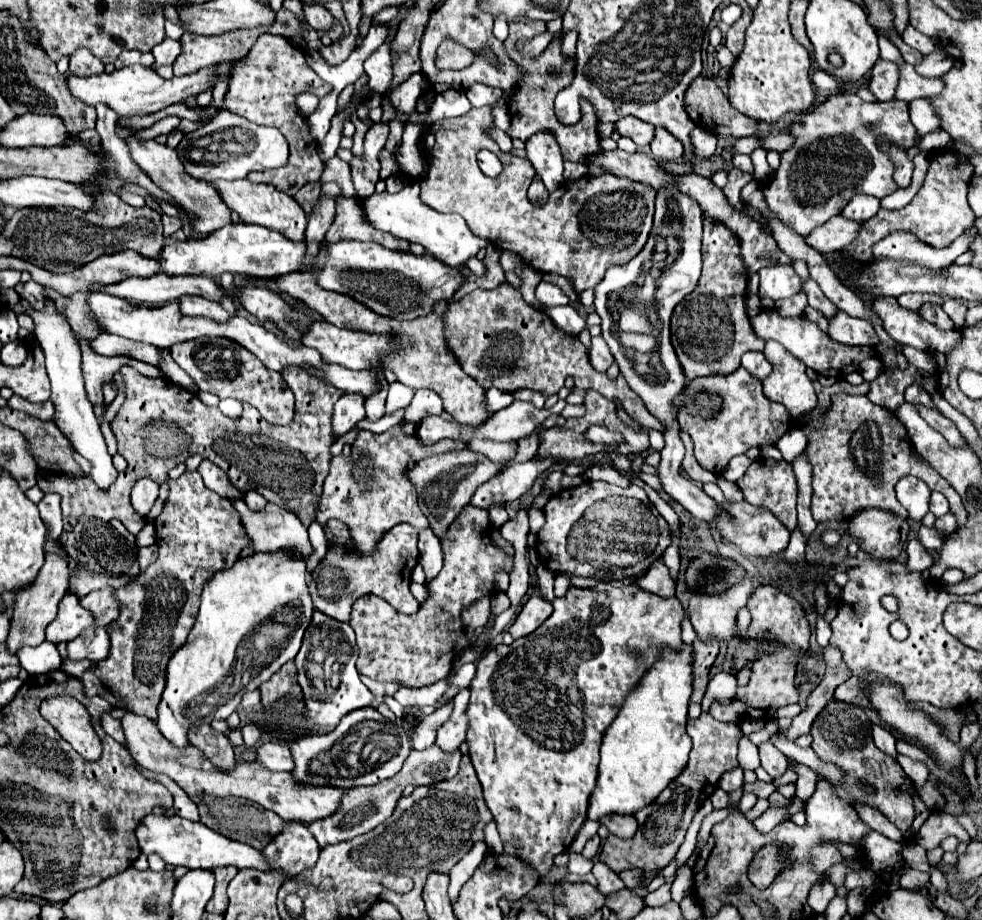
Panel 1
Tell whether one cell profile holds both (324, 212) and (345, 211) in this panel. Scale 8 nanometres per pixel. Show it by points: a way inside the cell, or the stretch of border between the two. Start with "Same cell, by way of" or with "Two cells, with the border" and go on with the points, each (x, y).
Two cells, with the border (324, 244), (326, 232), (328, 232), (328, 230), (330, 229), (330, 226), (332, 225), (332, 222), (335, 218), (335, 198)

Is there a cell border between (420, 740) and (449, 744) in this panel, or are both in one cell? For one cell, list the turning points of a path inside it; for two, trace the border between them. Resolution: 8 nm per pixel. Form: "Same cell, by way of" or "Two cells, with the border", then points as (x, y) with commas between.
Two cells, with the border (434, 745), (438, 730), (450, 719), (451, 711), (453, 711), (454, 707), (453, 699)

